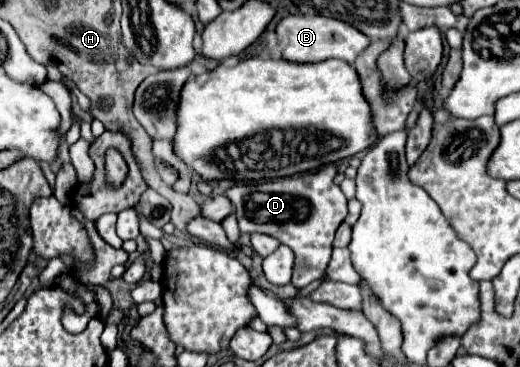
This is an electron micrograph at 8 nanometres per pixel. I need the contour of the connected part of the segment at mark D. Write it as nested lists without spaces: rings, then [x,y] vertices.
[[[322,166],[318,170],[280,178],[274,182],[254,182],[254,184],[236,184],[226,190],[228,200],[236,208],[240,230],[246,234],[264,232],[278,238],[282,244],[290,246],[296,254],[292,284],[304,288],[310,282],[324,276],[326,266],[332,254],[332,240],[336,228],[344,222],[346,196],[340,186],[334,184],[336,166]]]

